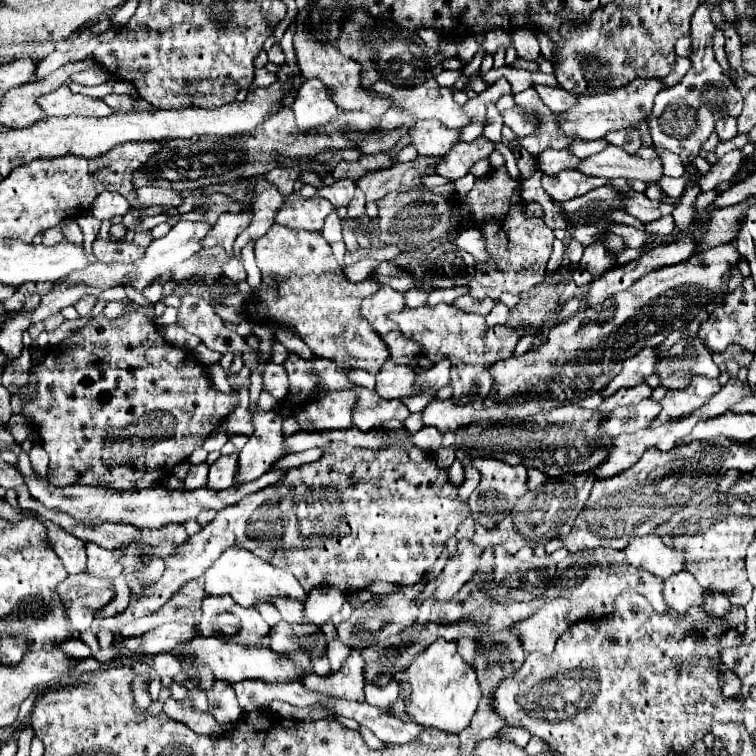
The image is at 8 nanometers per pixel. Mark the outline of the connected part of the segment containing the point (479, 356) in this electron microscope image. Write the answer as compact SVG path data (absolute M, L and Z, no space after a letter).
M440 304L436 308L426 308L426 306L404 308L398 314L388 314L388 318L400 324L402 334L408 340L420 342L424 346L424 352L427 356L432 356L432 360L449 356L452 360L452 368L450 368L452 400L456 404L468 404L474 398L486 398L490 392L490 386L492 386L492 376L490 376L488 368L492 364L496 364L498 360L512 356L512 352L520 340L520 336L516 334L516 328L510 328L510 326L488 328L482 316L466 314L466 312L462 312L454 306L446 306L446 304Z

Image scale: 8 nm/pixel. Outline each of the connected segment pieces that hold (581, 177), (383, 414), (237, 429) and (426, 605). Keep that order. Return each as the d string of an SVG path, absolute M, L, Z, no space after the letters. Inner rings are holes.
M562 170L554 176L548 176L548 174L542 176L542 188L556 202L568 202L576 196L582 196L582 194L590 192L596 186L602 186L602 184L606 184L606 180L586 176L578 170Z
M360 386L358 400L352 412L352 424L356 424L360 430L370 430L392 418L404 420L408 414L408 408L400 400L382 400L376 392Z
M240 392L240 404L228 418L228 434L244 434L250 436L254 426L250 424L250 410L248 410L248 392Z
M430 596L430 598L424 600L424 602L420 605L416 621L418 624L424 625L429 622L431 608L433 607L435 601L436 601L436 596Z

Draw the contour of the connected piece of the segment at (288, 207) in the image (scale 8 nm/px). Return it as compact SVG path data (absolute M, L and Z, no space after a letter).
M298 194L286 196L284 204L276 210L274 220L282 226L288 226L292 230L310 230L320 232L324 226L326 216L332 212L332 202L320 196L314 198L302 198Z

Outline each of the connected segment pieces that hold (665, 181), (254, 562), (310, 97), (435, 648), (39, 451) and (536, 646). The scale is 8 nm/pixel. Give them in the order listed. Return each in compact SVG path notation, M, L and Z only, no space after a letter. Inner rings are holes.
M696 167L684 173L684 176L680 178L672 178L663 175L657 182L658 186L669 196L678 198L685 188L688 181L696 176L699 176L700 172Z
M232 546L224 550L220 554L220 566L210 566L202 578L204 578L206 594L210 596L230 594L244 608L256 608L258 604L272 602L272 598L276 596L284 596L284 598L300 600L300 602L306 602L306 596L308 596L298 584L298 580L294 578L294 574L268 564L266 560L258 558L254 552L240 546Z
M306 80L300 86L292 110L300 132L316 130L338 120L338 106L328 96L326 86L318 80Z
M438 638L413 659L411 665L398 676L398 682L400 682L400 698L404 700L406 714L412 722L418 722L422 726L434 726L434 728L458 734L460 730L464 730L470 724L470 720L472 720L472 716L478 708L478 702L482 698L482 692L480 692L480 686L478 686L478 680L476 680L476 672L472 668L470 668L470 672L464 670L466 668L462 664L464 660L458 656L456 648L452 648L452 642ZM452 656L458 656L458 678L456 678L456 670L450 672L450 676L446 674L442 678L442 668L440 668L440 680L438 678L426 680L426 668L428 668L428 674L436 672L436 670L430 670L430 668L436 668L438 660L444 660L444 662L450 664ZM405 682L410 684L408 696L406 696L406 690L404 690Z
M39 443L32 447L29 457L34 471L41 476L46 476L48 473L49 458Z
M564 598L548 600L534 616L514 624L510 630L518 634L524 652L542 652L552 654L554 644L568 630L566 622L568 602Z

